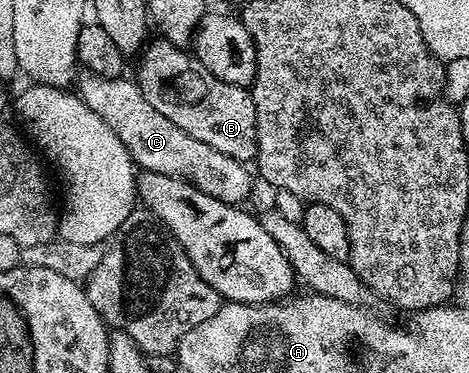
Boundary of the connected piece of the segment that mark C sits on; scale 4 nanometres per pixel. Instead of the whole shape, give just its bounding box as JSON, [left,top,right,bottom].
[74,70,252,205]

